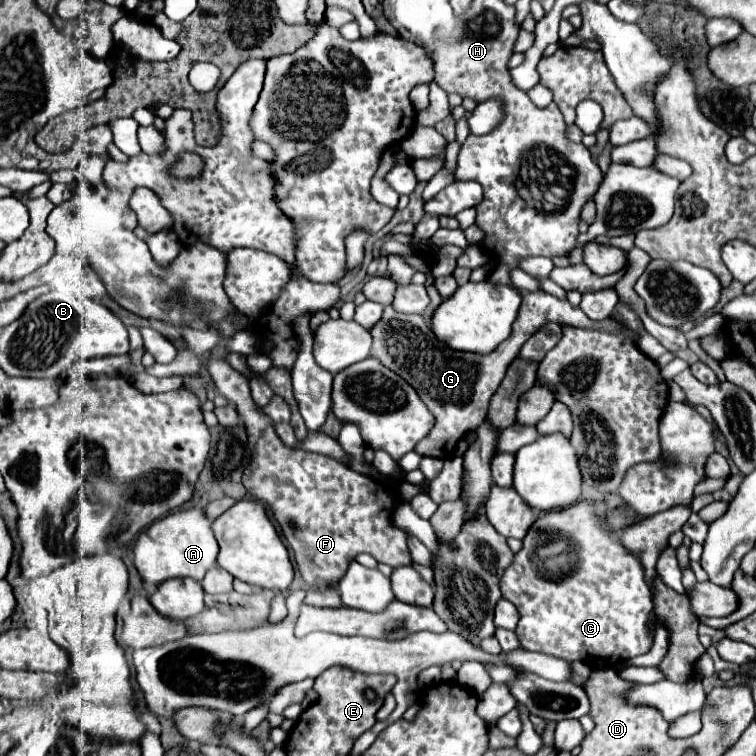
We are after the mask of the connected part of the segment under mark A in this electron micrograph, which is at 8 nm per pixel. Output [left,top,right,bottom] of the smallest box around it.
[134,508,218,584]

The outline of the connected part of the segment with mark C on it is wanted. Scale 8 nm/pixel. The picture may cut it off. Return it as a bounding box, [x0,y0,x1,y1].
[500,500,652,668]

